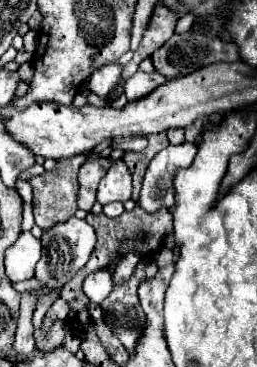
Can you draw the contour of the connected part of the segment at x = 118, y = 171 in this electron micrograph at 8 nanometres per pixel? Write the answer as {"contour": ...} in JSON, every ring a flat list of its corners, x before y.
{"contour":[[110,159,110,161,112,161,112,167,100,181,98,193,96,193,96,201,100,205,112,203,112,201,126,203,132,197,132,175,130,175,128,167,124,165,122,159,118,159,118,161]]}

